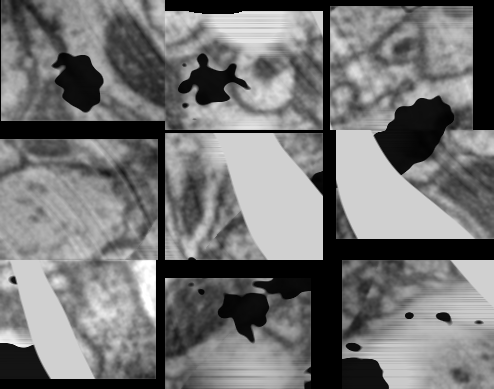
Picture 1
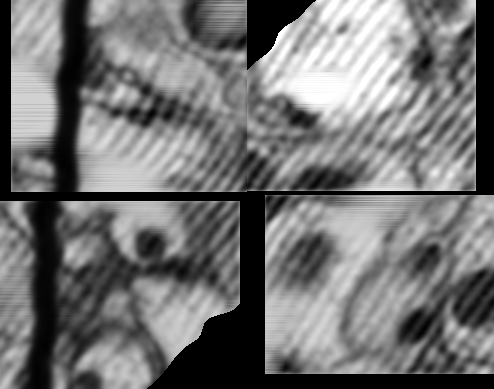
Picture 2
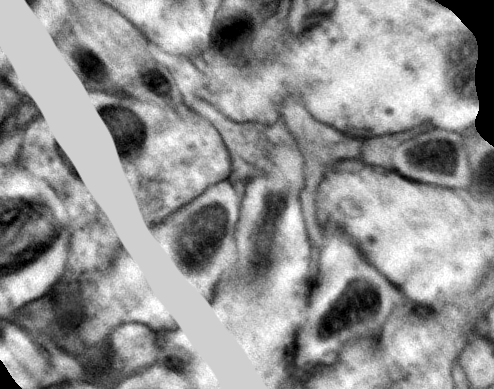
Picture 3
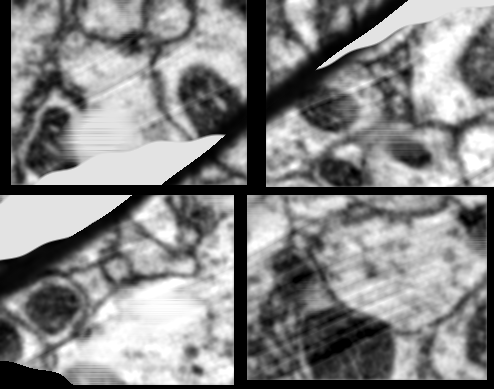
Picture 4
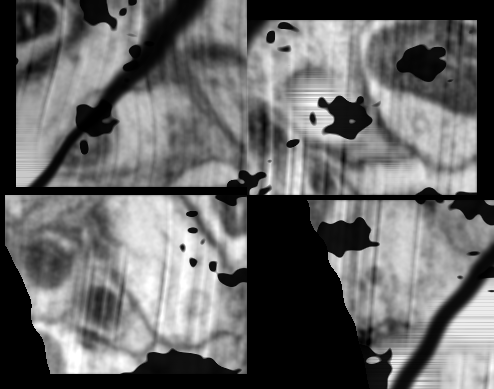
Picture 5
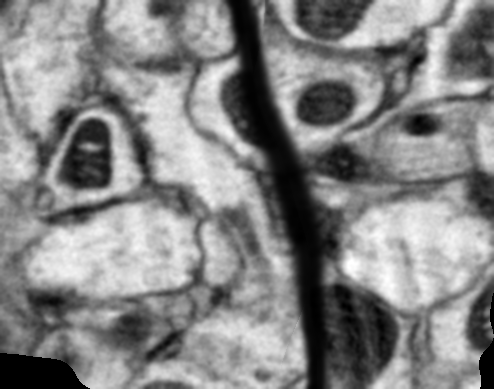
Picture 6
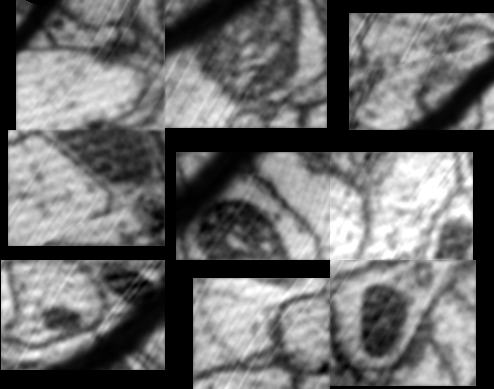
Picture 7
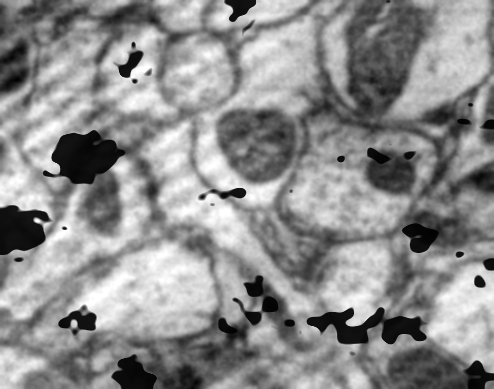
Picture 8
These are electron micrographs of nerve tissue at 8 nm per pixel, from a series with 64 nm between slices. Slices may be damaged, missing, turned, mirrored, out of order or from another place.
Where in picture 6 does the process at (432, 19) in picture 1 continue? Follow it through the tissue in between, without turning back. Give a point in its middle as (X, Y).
(429, 144)

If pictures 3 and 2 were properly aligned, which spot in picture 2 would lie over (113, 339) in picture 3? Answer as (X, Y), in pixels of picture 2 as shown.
(78, 268)

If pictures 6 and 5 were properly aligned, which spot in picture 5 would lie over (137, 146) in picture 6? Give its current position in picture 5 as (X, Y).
(43, 62)

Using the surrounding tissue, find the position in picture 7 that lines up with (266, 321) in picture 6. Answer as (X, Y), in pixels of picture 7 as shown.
(460, 70)

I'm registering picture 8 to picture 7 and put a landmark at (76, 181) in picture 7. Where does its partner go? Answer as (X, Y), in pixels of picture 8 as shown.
(455, 340)

